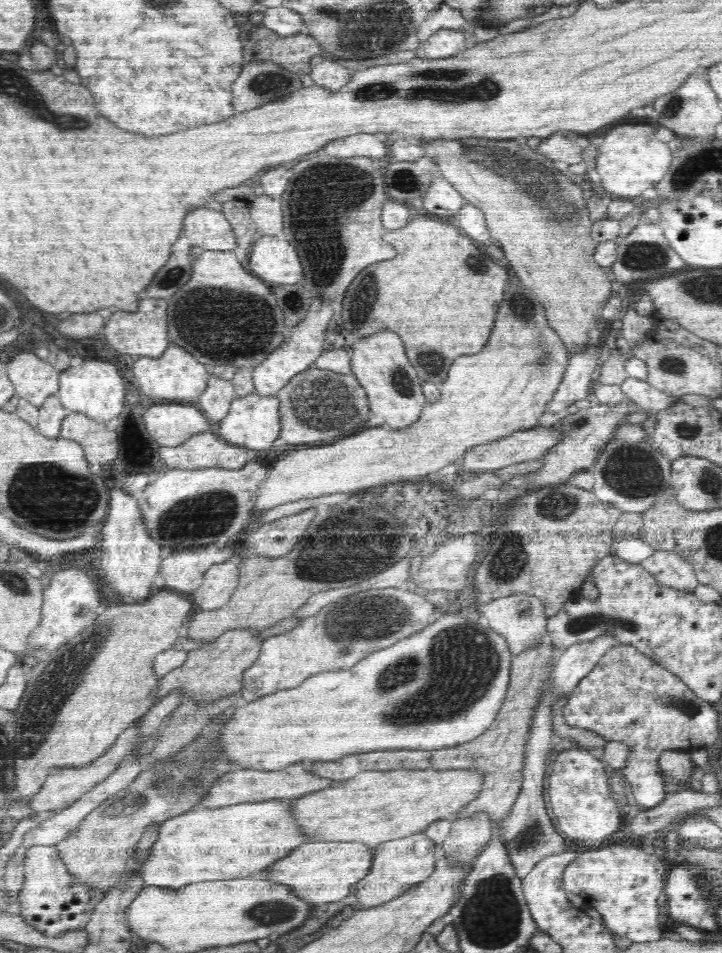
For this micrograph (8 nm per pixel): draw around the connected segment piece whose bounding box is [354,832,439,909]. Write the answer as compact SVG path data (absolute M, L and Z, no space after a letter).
M424 832L406 836L402 840L379 844L374 851L373 861L366 876L355 885L358 908L369 909L380 906L402 894L406 894L418 883L424 882L434 872L438 859L438 848Z

